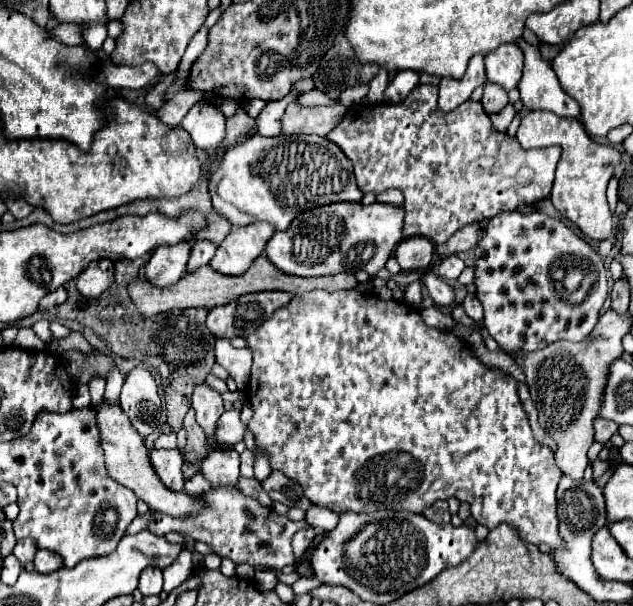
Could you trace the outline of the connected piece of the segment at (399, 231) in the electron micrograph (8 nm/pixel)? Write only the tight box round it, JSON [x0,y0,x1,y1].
[265,203,405,277]

